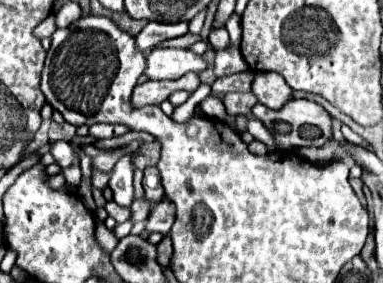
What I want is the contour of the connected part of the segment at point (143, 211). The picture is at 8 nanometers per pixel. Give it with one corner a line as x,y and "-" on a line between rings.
136,199
134,203
132,203
132,221
136,223
136,221
146,221
148,219
148,215
150,215
150,211
152,211
152,201
148,201
148,199

